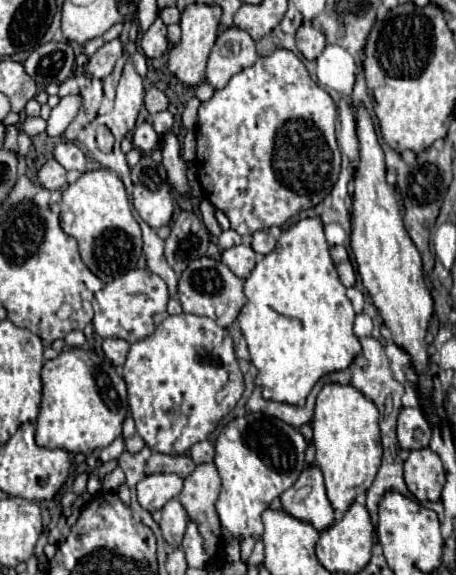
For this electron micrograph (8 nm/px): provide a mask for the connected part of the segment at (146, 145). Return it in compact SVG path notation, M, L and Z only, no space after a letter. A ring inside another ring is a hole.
M141 123L133 131L133 147L143 153L151 153L159 145L159 135L155 133L151 123Z

